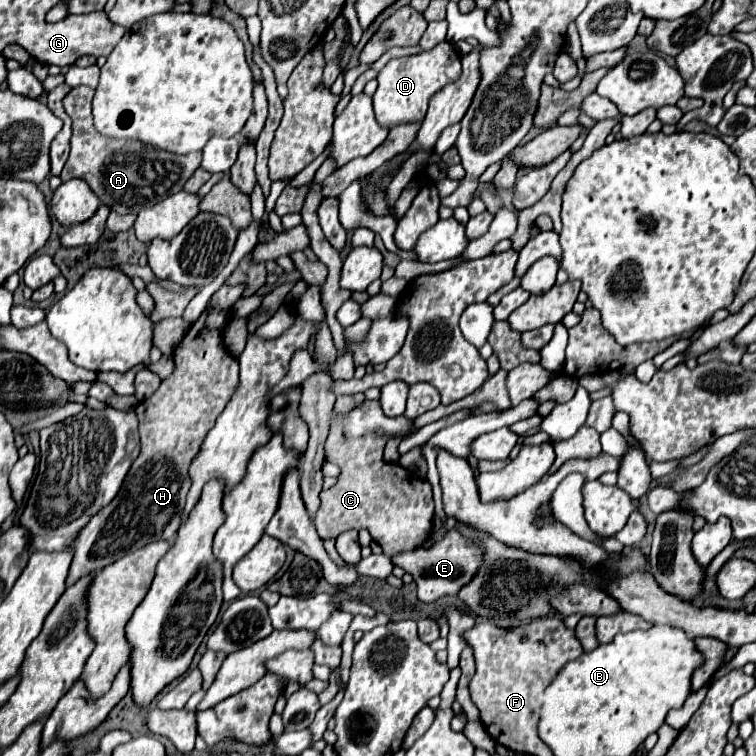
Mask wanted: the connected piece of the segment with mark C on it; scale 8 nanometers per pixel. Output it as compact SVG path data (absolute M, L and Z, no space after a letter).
M339 423L331 425L325 441L325 459L341 469L337 483L321 491L321 507L313 519L321 539L335 539L347 529L367 529L383 549L385 557L413 551L423 547L433 531L433 489L427 479L421 479L415 471L407 471L397 463L383 459L385 437L377 433L363 435L359 439L343 439Z

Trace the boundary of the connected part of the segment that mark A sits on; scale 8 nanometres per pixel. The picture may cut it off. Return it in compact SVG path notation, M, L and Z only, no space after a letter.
M73 87L69 95L65 95L63 99L65 113L73 119L73 137L71 137L71 155L61 171L61 179L69 181L73 177L79 177L87 181L93 193L99 197L99 201L121 215L139 213L143 207L151 207L157 201L163 201L165 197L181 191L187 179L199 167L201 151L189 155L175 155L143 147L139 141L111 139L99 135L93 127L91 115L93 93L95 91L91 87Z

